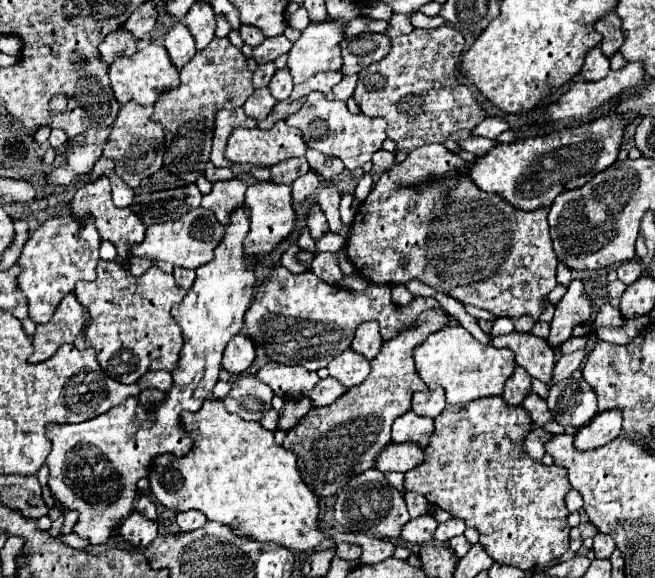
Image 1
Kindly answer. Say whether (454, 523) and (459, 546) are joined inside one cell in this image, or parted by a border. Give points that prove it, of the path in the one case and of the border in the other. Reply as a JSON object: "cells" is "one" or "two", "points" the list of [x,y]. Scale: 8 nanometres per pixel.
{"cells":"two","points":[[447,545],[448,541],[451,538],[464,534]]}

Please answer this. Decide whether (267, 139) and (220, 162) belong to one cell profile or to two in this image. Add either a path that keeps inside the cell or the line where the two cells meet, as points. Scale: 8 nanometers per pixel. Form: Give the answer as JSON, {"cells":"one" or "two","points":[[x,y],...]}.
{"cells":"two","points":[[234,163],[228,161],[224,155],[232,131],[240,127],[248,129],[257,127]]}

